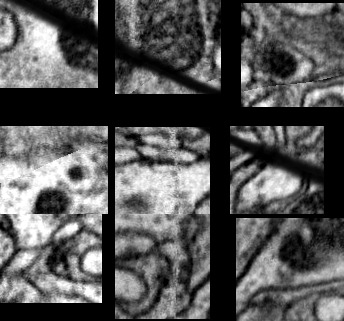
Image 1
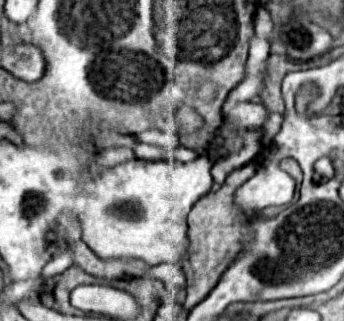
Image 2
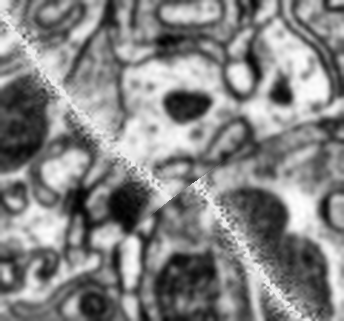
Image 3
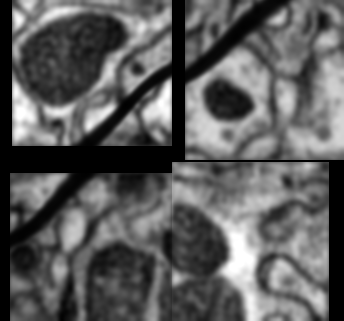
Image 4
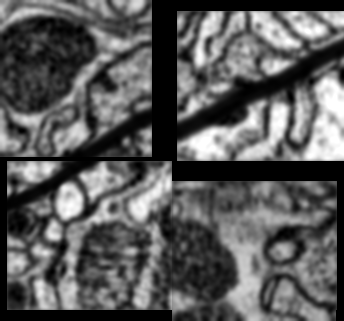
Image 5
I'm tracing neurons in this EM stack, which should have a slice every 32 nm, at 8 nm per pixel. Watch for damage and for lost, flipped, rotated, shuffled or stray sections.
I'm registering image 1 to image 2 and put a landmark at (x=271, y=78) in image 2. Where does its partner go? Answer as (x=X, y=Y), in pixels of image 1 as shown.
(x=293, y=94)

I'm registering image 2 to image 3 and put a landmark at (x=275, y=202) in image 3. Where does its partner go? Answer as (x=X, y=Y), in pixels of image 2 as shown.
(x=92, y=85)

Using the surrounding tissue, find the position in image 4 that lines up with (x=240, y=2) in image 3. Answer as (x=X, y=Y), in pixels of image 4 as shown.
(x=308, y=17)

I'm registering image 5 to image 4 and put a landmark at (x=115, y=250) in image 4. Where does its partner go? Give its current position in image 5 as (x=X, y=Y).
(x=113, y=226)

